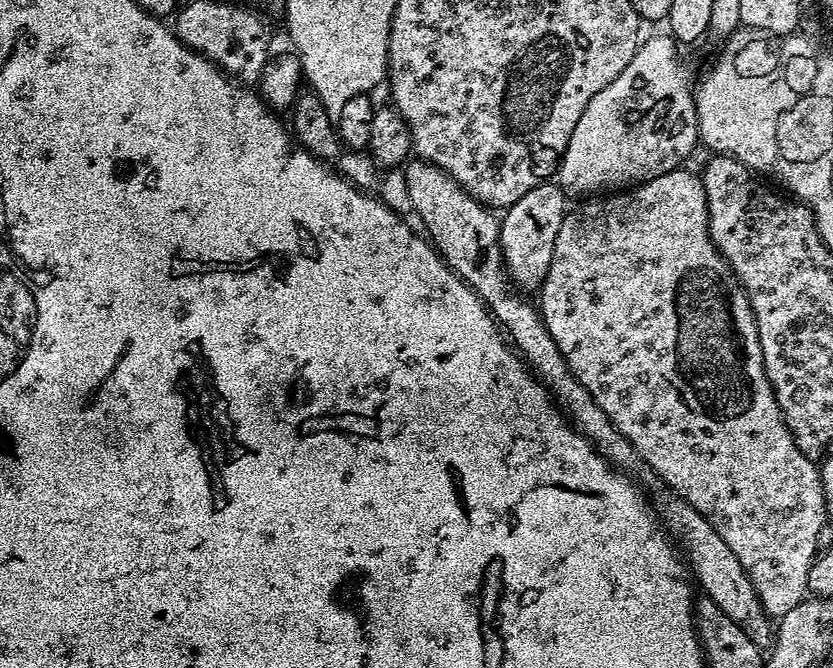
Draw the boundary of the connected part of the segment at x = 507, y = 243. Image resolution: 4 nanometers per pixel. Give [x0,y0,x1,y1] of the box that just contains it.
[500,182,566,293]

